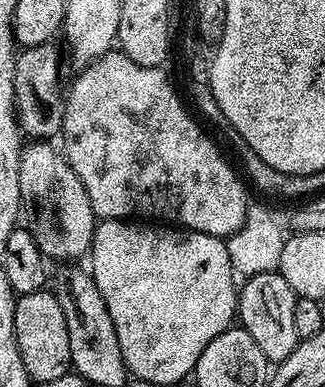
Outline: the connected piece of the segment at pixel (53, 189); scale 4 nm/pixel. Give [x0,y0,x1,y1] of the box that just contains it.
[20,142,96,258]

